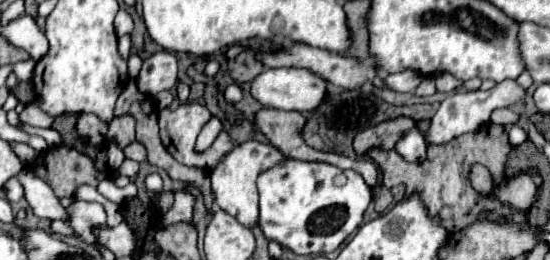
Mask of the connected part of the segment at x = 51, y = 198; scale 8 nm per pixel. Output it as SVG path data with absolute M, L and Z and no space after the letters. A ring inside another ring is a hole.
M27 167L21 169L17 179L25 187L25 199L37 217L45 217L49 221L55 221L55 219L69 221L67 209L59 203L59 199L51 191L51 187L43 179L33 175L31 169L27 169Z

